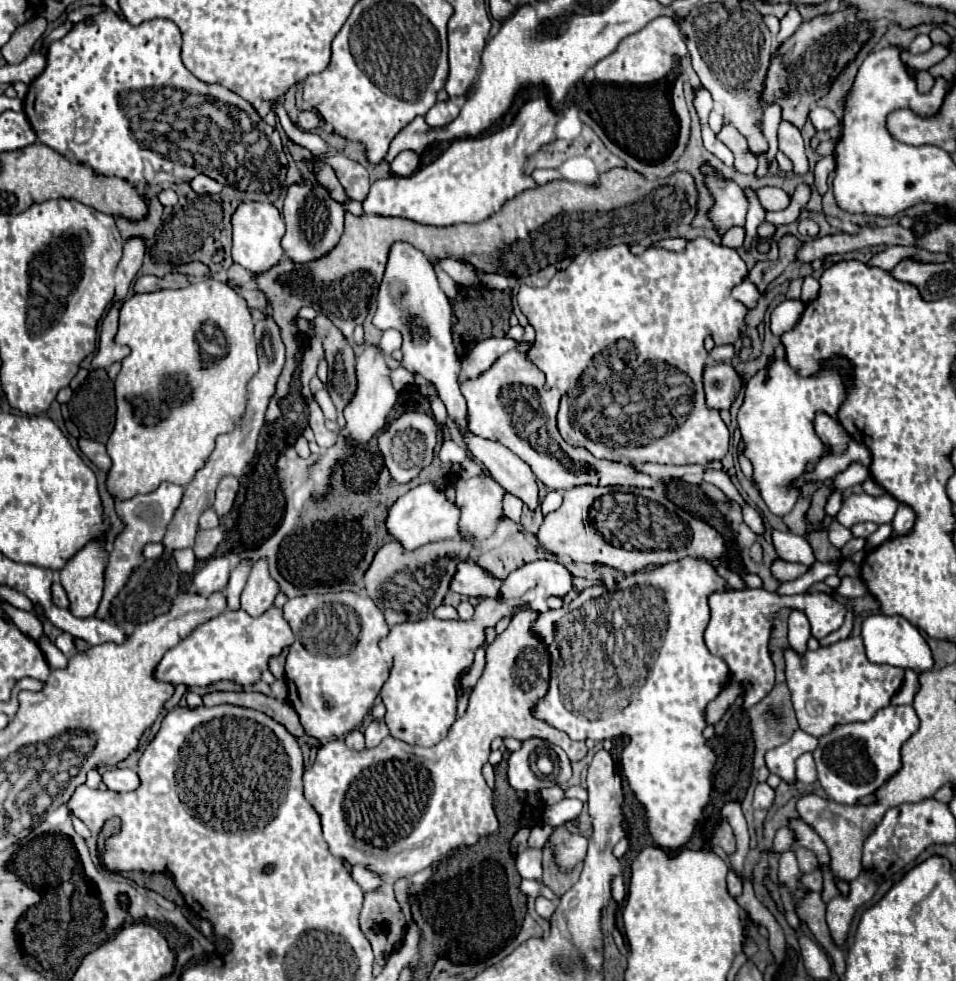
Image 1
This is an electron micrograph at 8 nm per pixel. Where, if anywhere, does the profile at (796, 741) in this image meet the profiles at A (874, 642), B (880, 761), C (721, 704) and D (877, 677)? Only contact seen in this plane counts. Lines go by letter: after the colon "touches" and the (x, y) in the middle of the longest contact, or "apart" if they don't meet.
A: apart
B: touches (816, 745)
C: apart
D: touches (808, 733)

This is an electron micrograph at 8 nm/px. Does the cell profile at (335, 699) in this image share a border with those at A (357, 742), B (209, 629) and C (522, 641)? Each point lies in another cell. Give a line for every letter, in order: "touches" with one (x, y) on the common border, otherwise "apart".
A: touches (350, 731)
B: touches (289, 627)
C: touches (332, 739)

